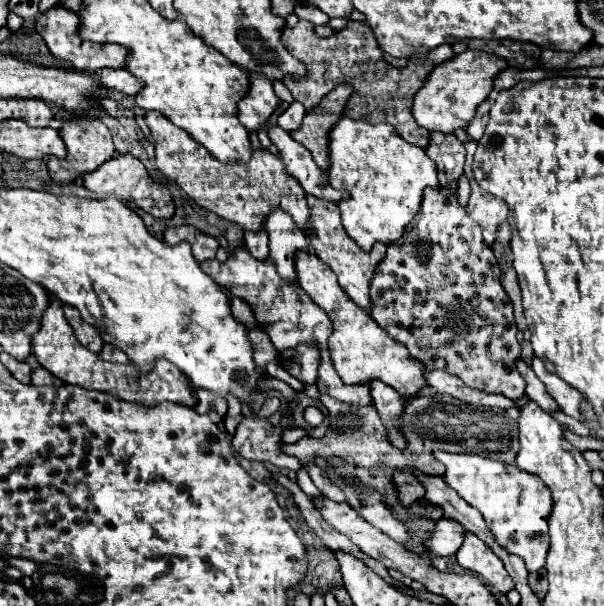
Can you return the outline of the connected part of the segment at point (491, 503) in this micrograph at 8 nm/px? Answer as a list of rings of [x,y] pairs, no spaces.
[[[436,452],[436,458],[446,466],[444,482],[454,488],[470,506],[482,512],[498,544],[510,554],[520,556],[526,562],[528,572],[544,568],[550,546],[548,516],[552,512],[552,496],[546,484],[514,464],[502,464],[476,454]]]

